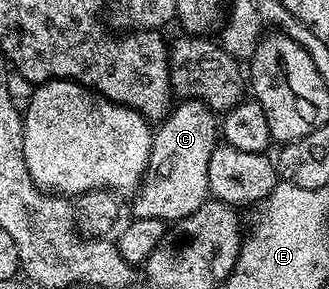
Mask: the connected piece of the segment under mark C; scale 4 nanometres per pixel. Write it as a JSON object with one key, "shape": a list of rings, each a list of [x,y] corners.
{"shape":[[[185,99],[156,126],[149,165],[132,198],[134,218],[159,219],[176,223],[189,217],[207,200],[209,192],[209,164],[213,149],[219,144],[219,117],[203,101]]]}

